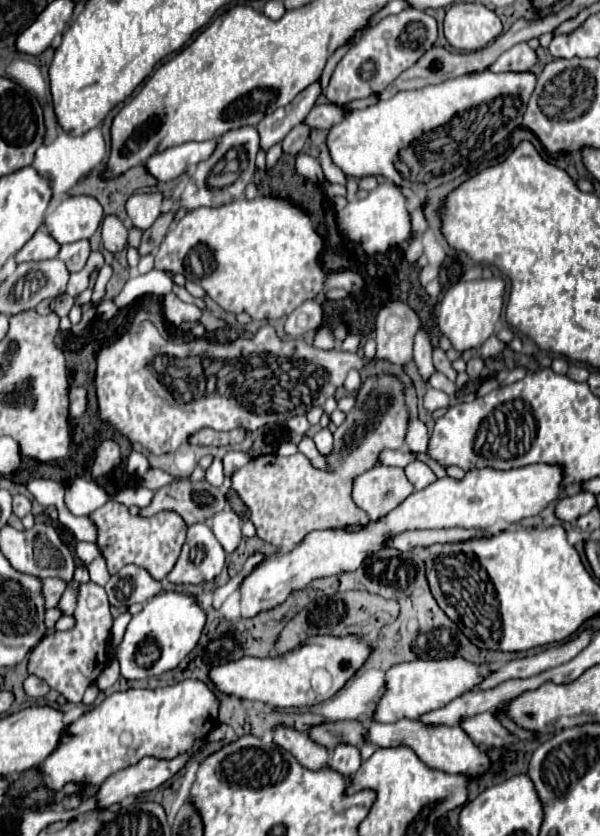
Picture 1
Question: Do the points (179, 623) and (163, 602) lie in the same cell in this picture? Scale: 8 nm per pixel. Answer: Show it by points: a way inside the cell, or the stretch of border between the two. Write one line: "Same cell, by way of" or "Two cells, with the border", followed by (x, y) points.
Same cell, by way of (174, 610)

